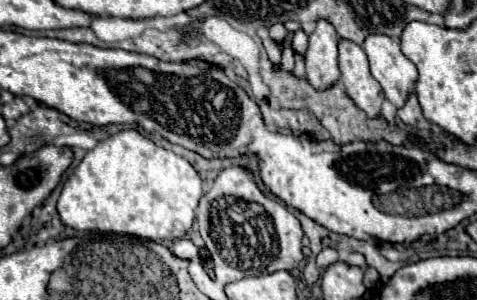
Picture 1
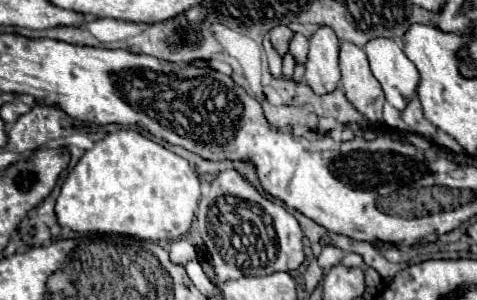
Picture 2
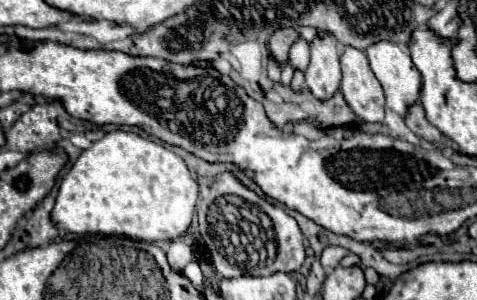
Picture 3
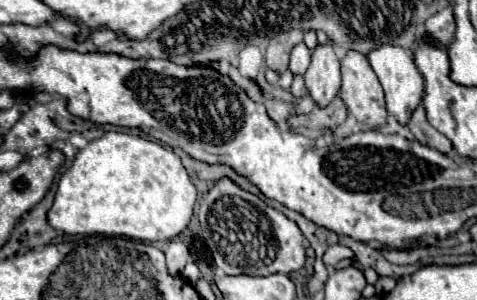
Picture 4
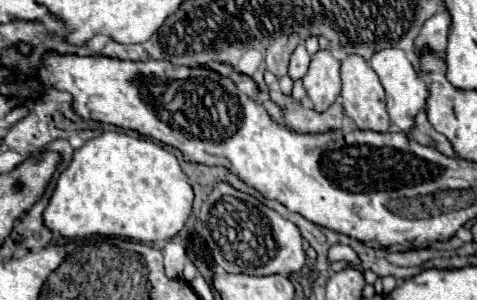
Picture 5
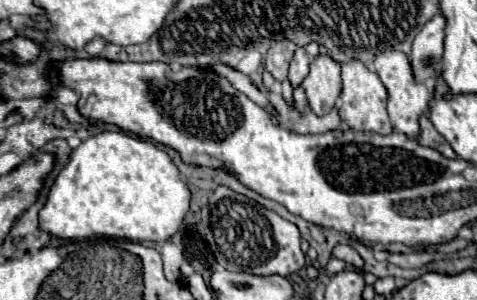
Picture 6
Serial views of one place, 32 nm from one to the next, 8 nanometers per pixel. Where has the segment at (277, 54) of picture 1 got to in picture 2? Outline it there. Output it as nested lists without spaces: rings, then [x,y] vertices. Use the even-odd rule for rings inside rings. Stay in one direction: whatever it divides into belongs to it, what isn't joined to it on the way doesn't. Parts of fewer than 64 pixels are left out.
[[[268,37],[263,40],[263,46],[267,55],[270,73],[274,78],[279,78],[282,75],[282,58],[274,50]]]

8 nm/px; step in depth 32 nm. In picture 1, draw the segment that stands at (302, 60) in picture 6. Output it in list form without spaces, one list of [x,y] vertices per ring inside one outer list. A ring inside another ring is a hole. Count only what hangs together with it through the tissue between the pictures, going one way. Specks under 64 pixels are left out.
[[[298,30],[298,32],[294,32],[294,38],[292,38],[292,50],[294,50],[296,54],[304,56],[306,48],[308,48],[308,36],[304,34],[304,30]]]

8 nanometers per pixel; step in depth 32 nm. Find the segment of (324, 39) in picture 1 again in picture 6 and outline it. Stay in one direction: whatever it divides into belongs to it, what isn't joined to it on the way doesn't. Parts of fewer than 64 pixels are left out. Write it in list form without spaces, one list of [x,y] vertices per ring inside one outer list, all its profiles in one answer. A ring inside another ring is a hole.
[[[316,56],[316,60],[310,64],[310,74],[302,82],[302,88],[306,92],[310,110],[316,116],[328,114],[342,92],[342,80],[340,80],[340,64],[336,64],[330,56]]]

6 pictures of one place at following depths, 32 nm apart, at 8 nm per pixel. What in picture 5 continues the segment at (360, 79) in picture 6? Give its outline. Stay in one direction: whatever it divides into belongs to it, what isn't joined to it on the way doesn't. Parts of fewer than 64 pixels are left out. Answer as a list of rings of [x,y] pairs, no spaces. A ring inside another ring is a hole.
[[[348,56],[342,62],[342,94],[338,98],[342,104],[344,116],[350,118],[358,130],[374,130],[374,132],[388,132],[390,118],[384,104],[384,86],[380,84],[376,72],[364,62],[360,56]]]

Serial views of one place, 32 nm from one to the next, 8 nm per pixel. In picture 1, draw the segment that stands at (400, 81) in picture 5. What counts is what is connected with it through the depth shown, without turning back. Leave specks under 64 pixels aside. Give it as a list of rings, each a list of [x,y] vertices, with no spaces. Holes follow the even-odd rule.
[[[370,34],[362,48],[370,60],[370,72],[380,82],[386,98],[396,108],[402,108],[418,80],[416,66],[402,54],[400,44],[390,36]]]

